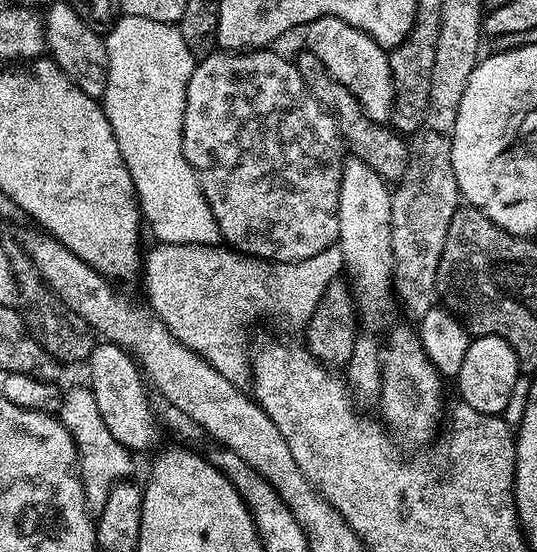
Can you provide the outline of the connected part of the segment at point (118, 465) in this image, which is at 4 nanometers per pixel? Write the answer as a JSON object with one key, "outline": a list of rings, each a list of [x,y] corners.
{"outline":[[[83,385],[69,391],[66,389],[61,398],[57,418],[71,431],[71,437],[75,440],[77,471],[83,482],[88,509],[100,510],[105,506],[111,488],[131,476],[129,474],[133,453],[121,442],[117,442],[113,434],[109,434],[109,426],[105,426],[101,410],[97,410],[97,402],[90,387]]]}

